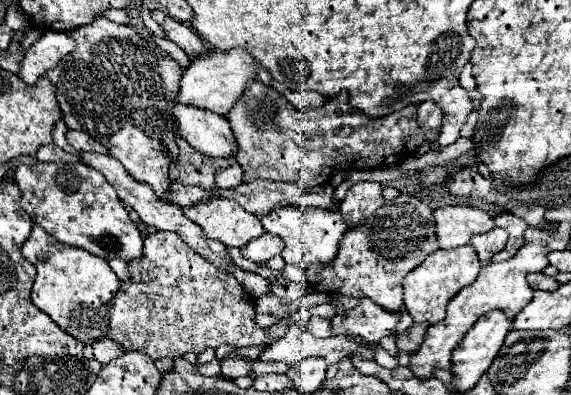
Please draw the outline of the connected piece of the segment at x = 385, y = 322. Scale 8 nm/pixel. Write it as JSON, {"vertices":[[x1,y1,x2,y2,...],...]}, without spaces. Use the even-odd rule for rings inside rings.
{"vertices":[[362,298,360,304,346,314,336,314,332,318,334,334,358,334,368,342,380,342,382,336,394,332,400,320,400,312,384,312,374,300]]}

